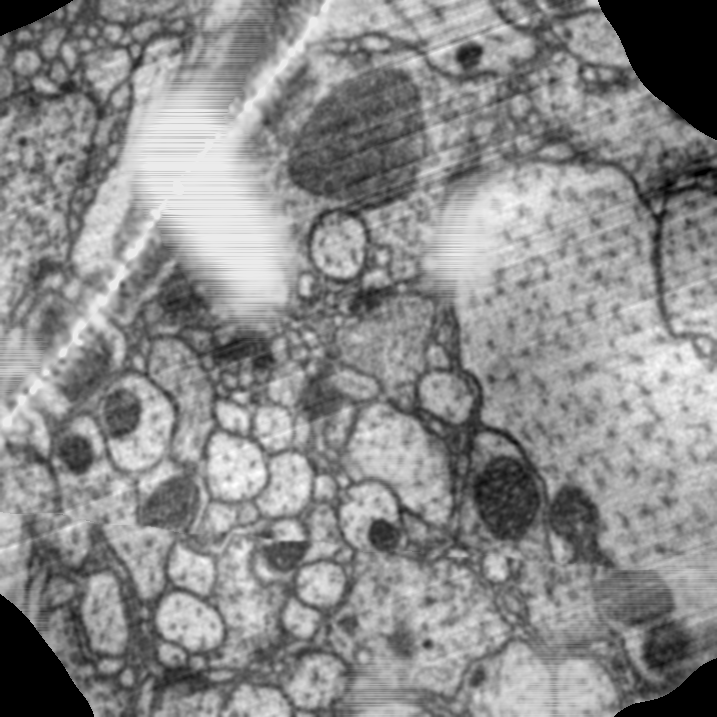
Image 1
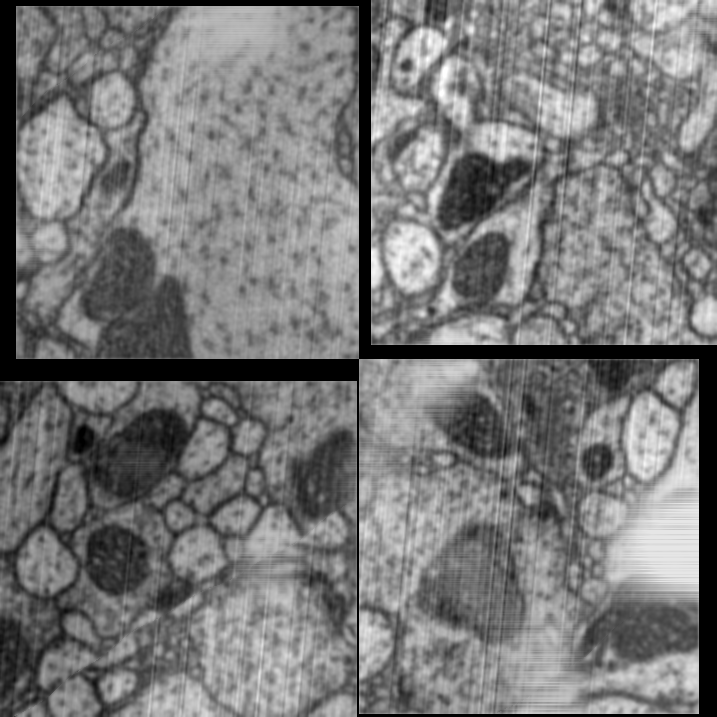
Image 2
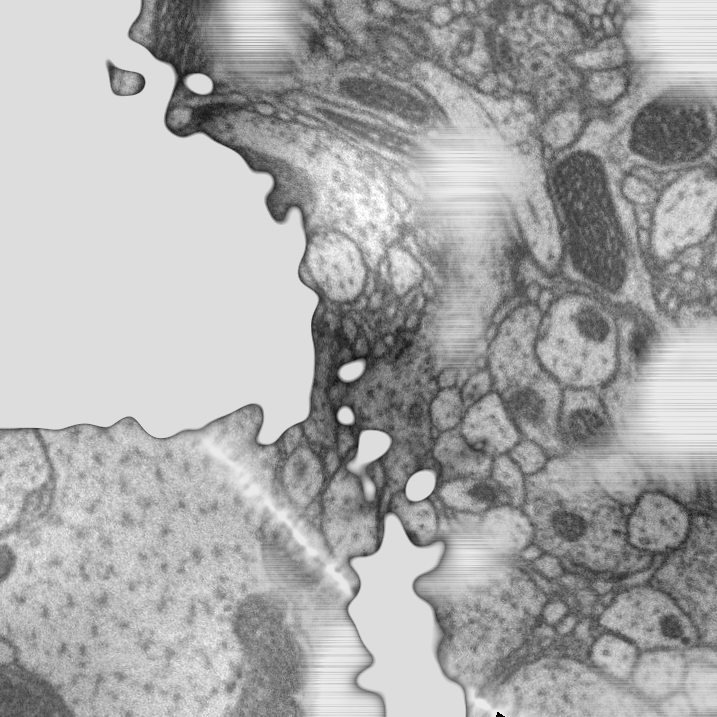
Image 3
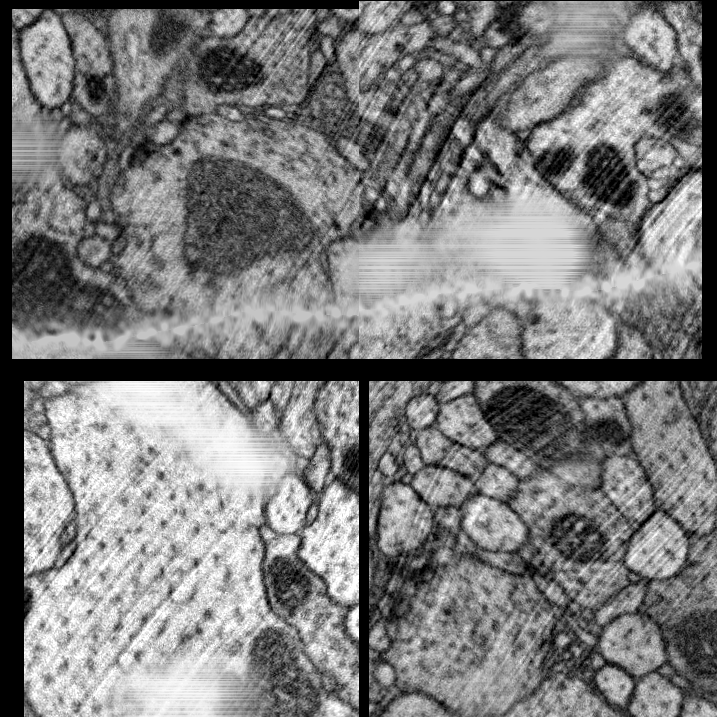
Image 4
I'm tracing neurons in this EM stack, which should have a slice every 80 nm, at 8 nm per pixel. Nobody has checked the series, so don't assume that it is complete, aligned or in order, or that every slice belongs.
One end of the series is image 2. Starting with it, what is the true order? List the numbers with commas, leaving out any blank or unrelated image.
2, 4, 3, 1

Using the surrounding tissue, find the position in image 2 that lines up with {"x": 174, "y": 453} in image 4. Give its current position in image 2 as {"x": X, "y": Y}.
{"x": 236, "y": 54}

